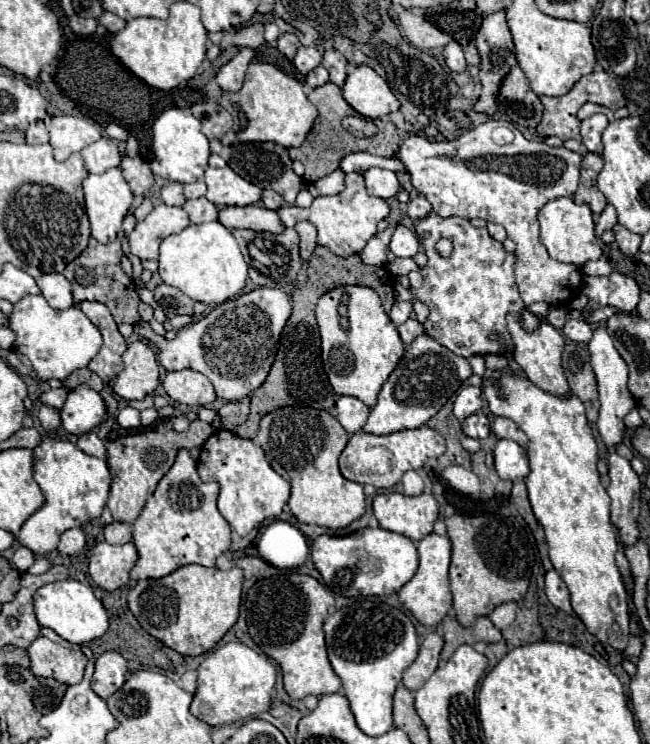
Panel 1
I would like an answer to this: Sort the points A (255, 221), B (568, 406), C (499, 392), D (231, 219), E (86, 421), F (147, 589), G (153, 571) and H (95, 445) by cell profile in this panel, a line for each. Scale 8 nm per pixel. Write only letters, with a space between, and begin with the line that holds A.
A D
B C
E
F
G
H

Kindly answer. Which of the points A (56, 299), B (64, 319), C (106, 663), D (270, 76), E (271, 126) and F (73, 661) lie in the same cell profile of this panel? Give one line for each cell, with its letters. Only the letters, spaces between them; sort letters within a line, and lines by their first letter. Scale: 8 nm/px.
A
B
C
D E
F

